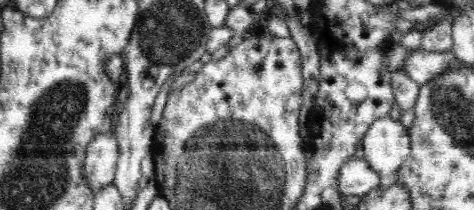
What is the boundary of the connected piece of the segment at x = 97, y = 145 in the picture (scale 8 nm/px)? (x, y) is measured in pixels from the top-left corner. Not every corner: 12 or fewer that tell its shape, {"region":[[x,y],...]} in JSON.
{"region":[[95,136],[86,149],[83,177],[93,193],[114,183],[117,137]]}

